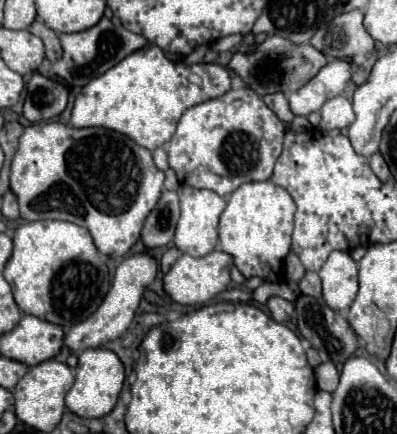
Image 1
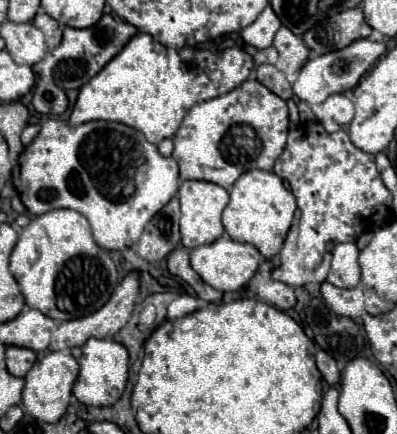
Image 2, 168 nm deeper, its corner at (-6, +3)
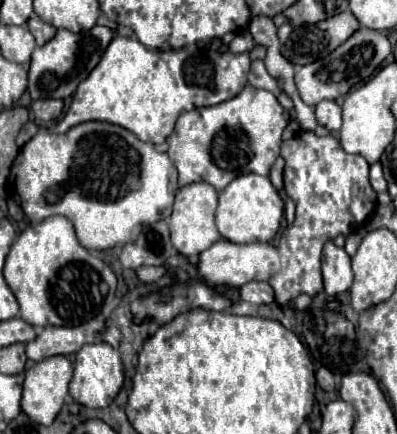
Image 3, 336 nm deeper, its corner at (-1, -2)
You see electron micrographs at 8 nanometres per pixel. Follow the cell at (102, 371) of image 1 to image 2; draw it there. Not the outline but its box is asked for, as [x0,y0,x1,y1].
[74,338,128,406]

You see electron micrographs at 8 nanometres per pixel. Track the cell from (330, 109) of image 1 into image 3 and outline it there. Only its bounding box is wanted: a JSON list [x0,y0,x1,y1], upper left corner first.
[315,101,341,131]

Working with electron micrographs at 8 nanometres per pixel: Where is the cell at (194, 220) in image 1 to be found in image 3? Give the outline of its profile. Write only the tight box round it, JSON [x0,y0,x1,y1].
[167,183,221,259]

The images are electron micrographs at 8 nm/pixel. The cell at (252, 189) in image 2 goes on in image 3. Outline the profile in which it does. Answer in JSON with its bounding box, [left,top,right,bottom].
[217,173,285,243]

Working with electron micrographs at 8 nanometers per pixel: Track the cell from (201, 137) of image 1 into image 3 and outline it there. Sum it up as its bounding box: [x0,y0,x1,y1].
[167,85,289,191]

